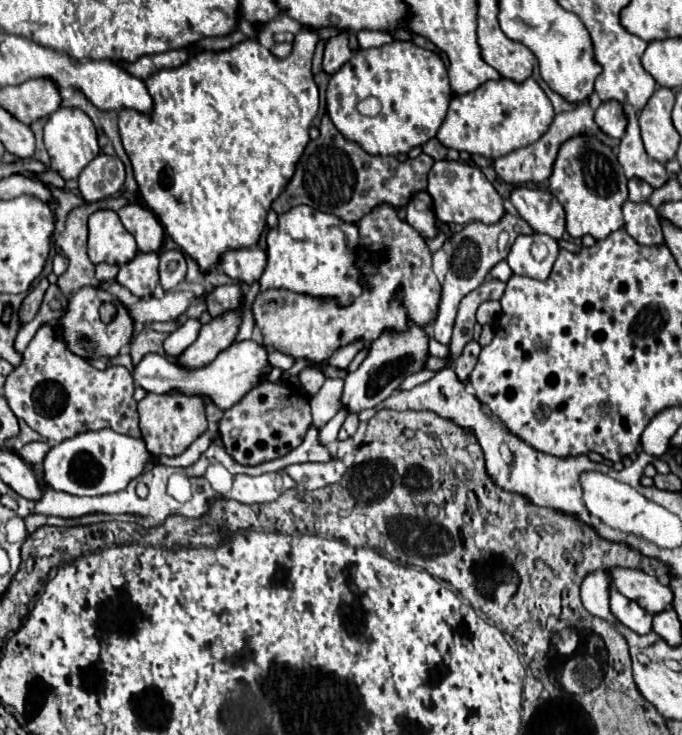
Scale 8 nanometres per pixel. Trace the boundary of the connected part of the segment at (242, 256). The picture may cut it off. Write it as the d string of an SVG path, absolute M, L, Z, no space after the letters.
M259 246L229 250L219 260L221 270L229 278L237 282L247 282L247 284L261 278L265 264L267 264L267 254Z

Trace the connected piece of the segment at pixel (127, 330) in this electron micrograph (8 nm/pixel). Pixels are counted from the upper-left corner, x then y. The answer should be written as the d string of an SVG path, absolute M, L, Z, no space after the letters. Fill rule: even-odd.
M93 286L81 288L79 292L71 294L67 312L63 318L57 320L57 324L63 326L63 340L67 340L71 352L75 352L81 358L113 358L117 356L119 348L133 338L133 320L127 308L109 292Z

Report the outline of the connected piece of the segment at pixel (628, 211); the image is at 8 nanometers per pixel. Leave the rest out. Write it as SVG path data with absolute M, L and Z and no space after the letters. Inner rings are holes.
M625 202L623 204L623 220L625 230L631 238L635 238L639 244L663 244L663 232L657 210L649 202Z

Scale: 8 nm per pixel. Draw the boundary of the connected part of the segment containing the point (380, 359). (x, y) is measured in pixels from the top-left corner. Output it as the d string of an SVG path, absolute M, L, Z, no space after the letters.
M407 322L407 330L383 330L383 334L369 344L369 352L361 366L347 374L345 378L345 390L343 390L343 406L349 408L349 412L359 412L365 408L379 406L385 398L389 398L399 384L425 368L429 356L429 334L427 328L421 328L413 322Z

